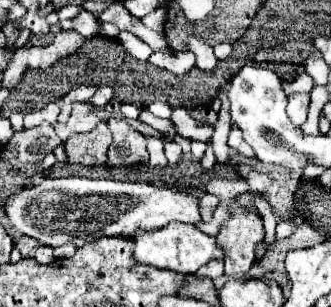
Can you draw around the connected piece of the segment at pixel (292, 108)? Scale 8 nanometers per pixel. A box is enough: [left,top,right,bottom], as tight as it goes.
[288,93,309,127]

